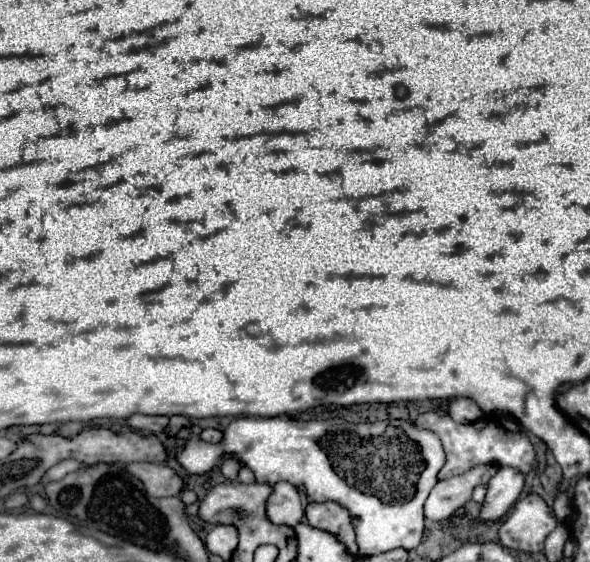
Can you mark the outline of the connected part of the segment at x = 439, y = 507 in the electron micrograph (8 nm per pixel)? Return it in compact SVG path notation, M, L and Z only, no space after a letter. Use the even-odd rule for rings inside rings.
M477 465L463 475L439 481L425 503L425 517L431 521L449 519L457 507L465 505L471 499L475 487L487 485L495 473L495 465Z

